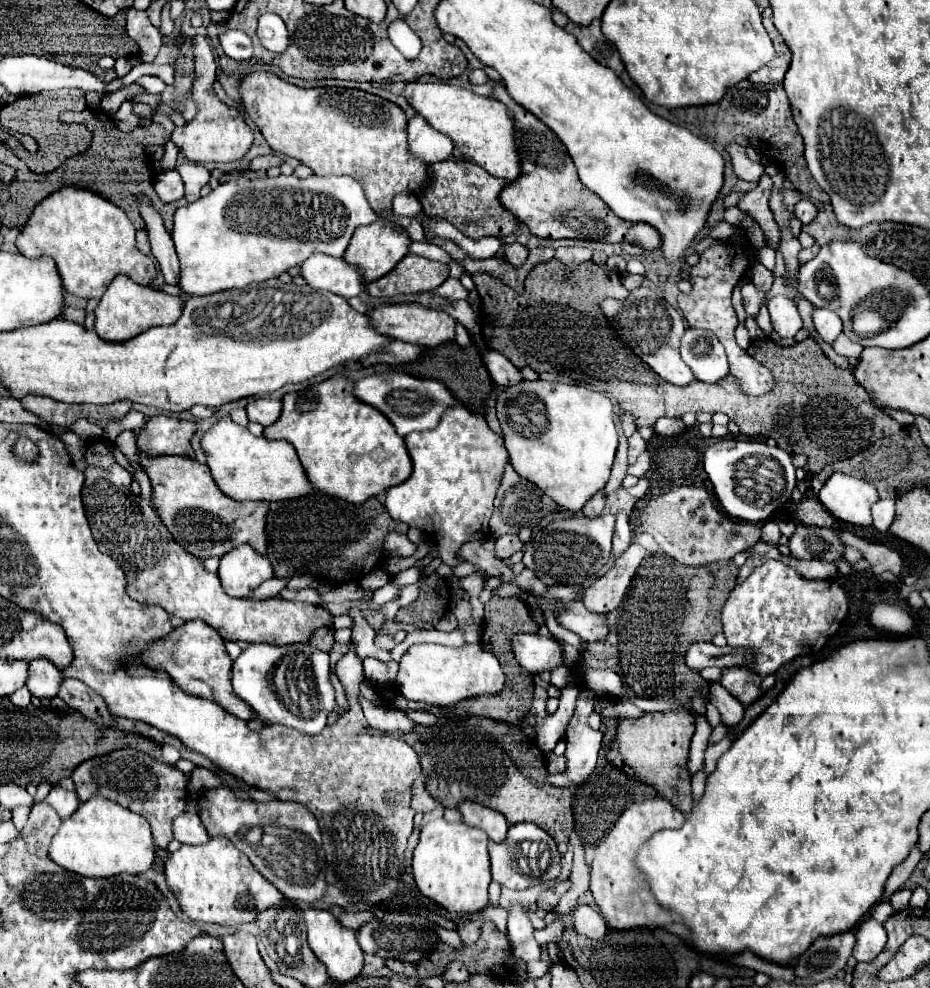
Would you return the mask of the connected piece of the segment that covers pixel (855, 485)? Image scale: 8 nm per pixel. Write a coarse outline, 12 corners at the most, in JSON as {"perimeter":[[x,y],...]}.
{"perimeter":[[835,473],[817,499],[833,517],[869,527],[879,495]]}

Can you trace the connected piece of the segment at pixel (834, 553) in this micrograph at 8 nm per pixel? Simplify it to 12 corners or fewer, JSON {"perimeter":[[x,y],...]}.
{"perimeter":[[797,525],[795,559],[845,559],[837,529]]}

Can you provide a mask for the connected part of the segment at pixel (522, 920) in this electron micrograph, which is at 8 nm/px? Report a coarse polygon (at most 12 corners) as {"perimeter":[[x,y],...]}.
{"perimeter":[[513,903],[507,937],[511,945],[533,939],[525,907]]}

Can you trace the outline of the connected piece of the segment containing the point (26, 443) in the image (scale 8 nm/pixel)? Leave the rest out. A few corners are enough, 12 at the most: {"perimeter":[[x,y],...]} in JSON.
{"perimeter":[[21,437],[13,453],[31,463],[38,449],[31,440]]}

